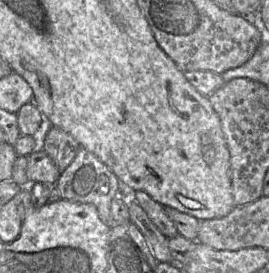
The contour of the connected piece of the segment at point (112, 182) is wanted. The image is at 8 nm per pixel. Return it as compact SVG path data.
M79 148L72 162L60 174L55 187L62 199L94 205L100 220L110 227L113 225L110 216L110 203L113 198L118 196L119 180L93 153Z

